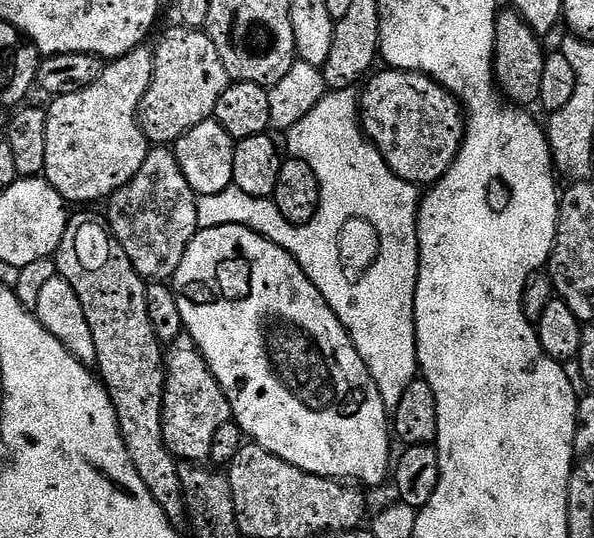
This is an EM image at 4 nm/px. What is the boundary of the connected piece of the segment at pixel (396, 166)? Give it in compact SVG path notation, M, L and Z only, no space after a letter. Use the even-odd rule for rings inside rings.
M390 67L384 70L384 73L376 72L368 80L367 90L361 93L363 131L396 175L410 185L430 187L445 176L451 164L459 157L459 148L462 147L465 136L465 110L454 93L436 83L432 77L426 77L424 73L408 73L406 69Z

